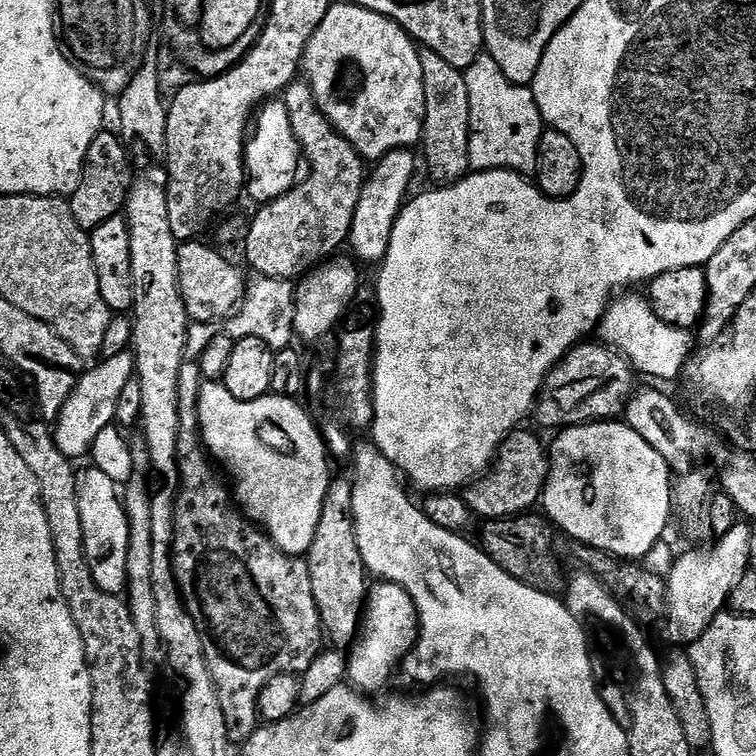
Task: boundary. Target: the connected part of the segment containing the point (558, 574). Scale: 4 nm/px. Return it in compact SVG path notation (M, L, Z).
M521 514L506 520L487 521L483 525L484 533L481 534L480 540L478 539L478 544L496 565L506 570L506 574L518 578L518 582L539 592L556 594L565 587L566 572L560 569L560 560L556 557L553 529L543 515L532 515L536 514Z

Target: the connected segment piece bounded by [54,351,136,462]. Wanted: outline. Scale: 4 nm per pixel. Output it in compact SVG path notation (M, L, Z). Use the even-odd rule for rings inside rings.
M131 351L104 356L92 367L96 366L97 368L92 368L89 372L87 369L81 375L70 398L66 398L66 406L62 406L60 415L54 421L58 450L62 450L62 454L66 454L73 462L79 461L79 456L87 457L94 446L94 438L98 438L98 433L106 430L106 426L115 421L118 397L122 395L126 382L134 379L136 370L136 362Z

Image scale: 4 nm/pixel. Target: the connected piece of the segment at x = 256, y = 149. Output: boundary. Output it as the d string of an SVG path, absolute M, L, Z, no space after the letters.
M273 98L255 113L254 127L244 146L246 196L256 200L257 205L270 203L295 186L301 168L300 143L294 138L294 130L290 130L290 114L286 114L283 99Z

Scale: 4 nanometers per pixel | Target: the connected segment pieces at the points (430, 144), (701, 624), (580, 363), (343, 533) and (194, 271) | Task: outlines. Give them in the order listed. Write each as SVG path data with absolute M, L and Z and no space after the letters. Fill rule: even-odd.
M427 50L421 51L422 62L422 86L426 94L426 106L424 107L424 129L420 135L420 144L424 148L422 152L422 164L428 167L430 175L436 179L435 183L447 186L463 180L469 175L468 167L468 127L470 126L470 94L466 90L466 78L461 69L450 66L446 58Z
M737 522L728 533L716 541L716 548L696 546L693 552L684 552L672 564L666 575L666 605L668 621L664 632L672 644L691 646L714 622L716 616L725 611L732 599L734 586L750 571L750 530L753 525Z
M581 342L569 350L544 379L544 387L534 409L534 417L542 427L556 430L561 426L610 420L619 417L627 408L638 384L632 365L616 349L600 342L588 343Z
M347 475L331 481L322 502L322 516L312 545L306 553L310 570L310 586L314 586L314 602L318 606L320 624L327 643L344 646L355 641L364 615L364 601L368 599L370 577L358 550L358 538L352 521L352 481Z
M203 239L185 240L176 249L178 254L178 286L182 294L182 302L188 311L189 321L198 324L215 325L216 320L220 322L227 321L240 306L241 300L244 299L244 289L246 287L246 276L243 276L226 257L220 252L215 252L208 244L203 244Z

